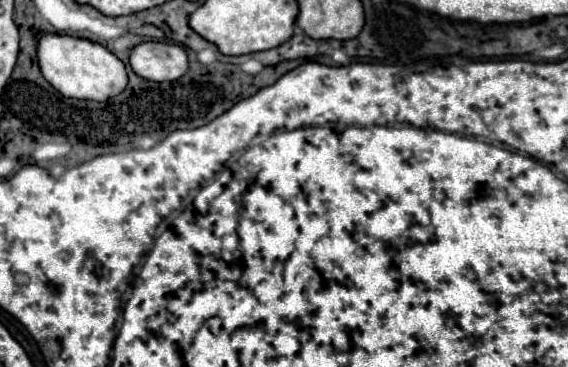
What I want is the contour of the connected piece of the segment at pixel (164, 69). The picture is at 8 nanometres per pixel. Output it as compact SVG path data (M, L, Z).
M148 41L132 49L130 67L150 81L176 81L188 71L188 55L180 45Z

